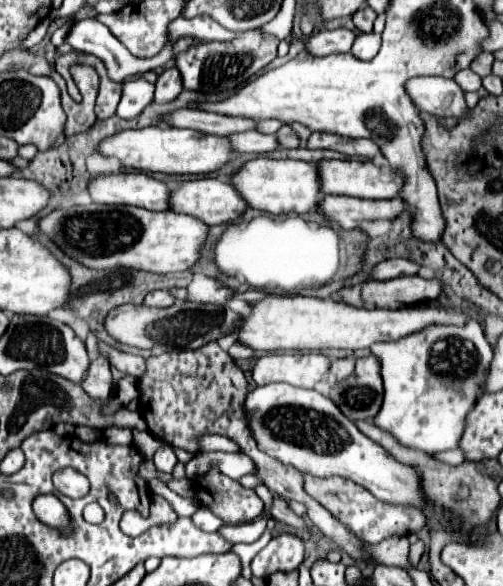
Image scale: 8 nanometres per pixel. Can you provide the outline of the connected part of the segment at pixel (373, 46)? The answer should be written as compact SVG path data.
M357 33L355 41L353 41L353 47L351 47L351 53L361 59L361 61L367 61L367 59L373 59L377 55L381 47L381 37L377 33Z

